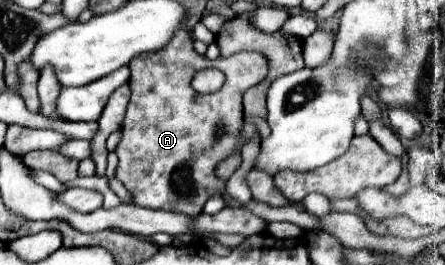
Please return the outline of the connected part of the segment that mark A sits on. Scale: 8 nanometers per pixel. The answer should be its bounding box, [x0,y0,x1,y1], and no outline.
[115,23,267,217]

